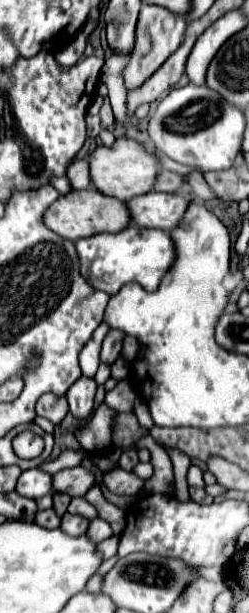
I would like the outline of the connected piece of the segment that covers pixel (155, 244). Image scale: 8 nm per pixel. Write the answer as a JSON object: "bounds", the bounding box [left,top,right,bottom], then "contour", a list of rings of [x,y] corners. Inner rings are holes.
{"bounds":[75,225,177,295],"contour":[[[129,225],[119,233],[99,233],[77,239],[75,245],[81,257],[81,273],[95,289],[101,289],[109,295],[115,295],[127,283],[139,283],[143,289],[155,291],[177,259],[175,243],[167,231],[139,225]]]}

